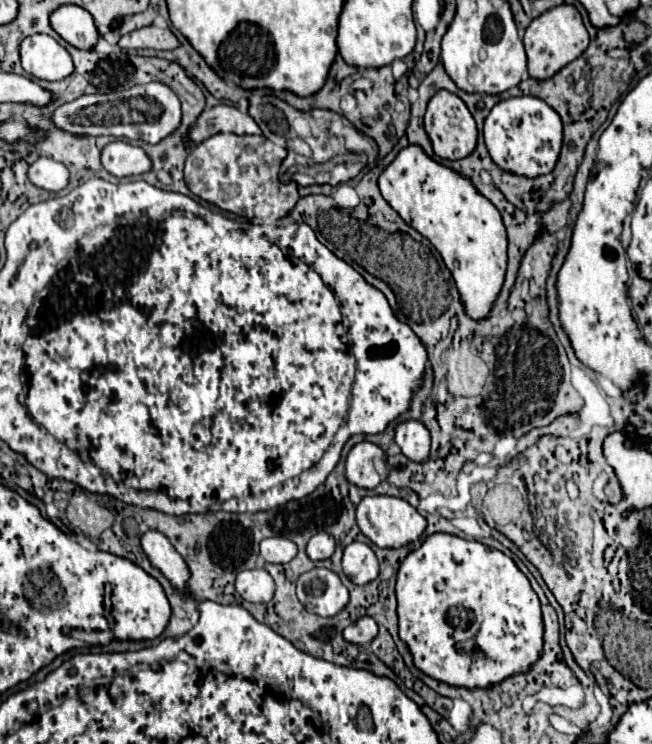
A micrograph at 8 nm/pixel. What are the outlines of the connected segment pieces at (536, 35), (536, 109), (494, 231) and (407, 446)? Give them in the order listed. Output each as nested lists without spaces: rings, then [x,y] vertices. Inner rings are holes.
[[[561,4],[543,12],[543,16],[537,16],[527,26],[523,44],[525,44],[525,52],[529,60],[531,78],[545,80],[545,78],[551,78],[555,72],[559,72],[565,64],[573,62],[575,58],[583,54],[583,50],[589,46],[589,34],[579,10],[573,4]]]
[[[517,96],[497,102],[491,108],[489,116],[485,118],[483,138],[497,166],[513,174],[535,178],[553,170],[561,150],[563,126],[559,114],[543,100],[535,96]]]
[[[419,144],[405,146],[395,156],[395,160],[381,172],[379,190],[383,198],[389,202],[389,206],[439,250],[445,266],[453,274],[467,314],[475,320],[485,318],[501,290],[507,268],[507,234],[499,210],[483,194],[479,194],[479,190],[467,176],[435,162],[423,152],[423,148],[419,148]]]
[[[407,420],[395,426],[395,444],[401,452],[415,460],[423,462],[429,456],[429,432],[421,420]]]

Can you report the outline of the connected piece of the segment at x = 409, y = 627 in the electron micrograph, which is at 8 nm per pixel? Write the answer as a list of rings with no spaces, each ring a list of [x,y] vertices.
[[[431,534],[423,540],[423,544],[409,552],[407,558],[401,562],[399,566],[399,572],[397,572],[397,586],[395,586],[395,592],[397,592],[397,612],[399,612],[399,636],[407,642],[411,654],[413,654],[413,660],[415,660],[415,666],[433,676],[435,680],[441,680],[441,682],[447,682],[451,686],[465,686],[465,688],[485,688],[485,686],[491,686],[491,684],[497,684],[501,682],[503,678],[515,674],[515,672],[523,672],[529,668],[529,664],[533,664],[539,654],[541,654],[541,646],[543,646],[543,620],[541,620],[541,606],[539,606],[539,598],[537,594],[533,592],[529,580],[525,578],[525,574],[515,566],[515,562],[505,556],[503,552],[495,550],[495,548],[489,548],[477,540],[463,540],[459,536],[453,536],[453,534]]]

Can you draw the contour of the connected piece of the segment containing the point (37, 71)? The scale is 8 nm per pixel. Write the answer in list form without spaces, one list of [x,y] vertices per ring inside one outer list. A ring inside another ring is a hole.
[[[35,34],[21,42],[21,66],[39,80],[63,80],[73,72],[71,54],[47,34]]]

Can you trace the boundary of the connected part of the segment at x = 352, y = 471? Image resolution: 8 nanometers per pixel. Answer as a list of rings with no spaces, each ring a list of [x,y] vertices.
[[[367,440],[355,444],[349,450],[345,462],[347,480],[361,488],[375,488],[381,482],[381,474],[373,466],[375,456],[385,456],[385,452],[377,444],[371,444]]]

